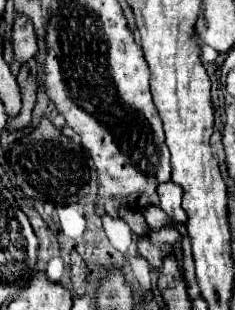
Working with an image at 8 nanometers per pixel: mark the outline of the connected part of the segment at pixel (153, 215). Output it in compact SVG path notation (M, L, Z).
M148 206L148 208L144 208L142 212L150 228L161 228L162 226L171 226L180 231L180 234L182 236L188 236L188 232L186 230L185 225L180 226L179 224L174 224L174 222L172 222L170 218L166 216L166 213L160 207Z

